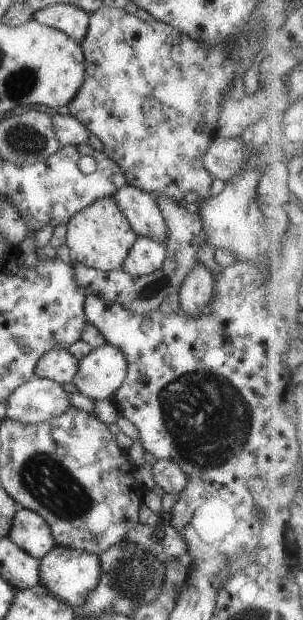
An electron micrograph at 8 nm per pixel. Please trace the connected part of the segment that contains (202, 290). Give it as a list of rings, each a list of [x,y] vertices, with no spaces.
[[[197,263],[185,277],[178,293],[181,313],[197,317],[209,307],[214,293],[215,285],[211,271],[203,263]]]

